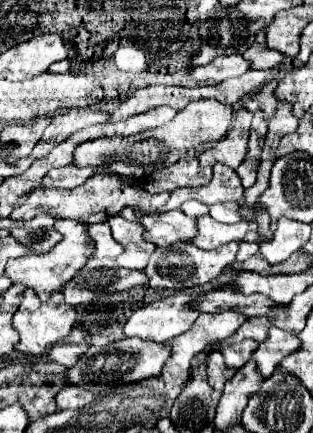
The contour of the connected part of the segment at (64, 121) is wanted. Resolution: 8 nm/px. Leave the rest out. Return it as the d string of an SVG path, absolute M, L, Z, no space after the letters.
M71 109L64 114L56 115L52 118L51 123L47 126L42 137L30 154L34 159L47 155L53 149L55 144L67 139L76 131L85 128L81 120L81 113L83 112L78 112L78 110L82 109Z

